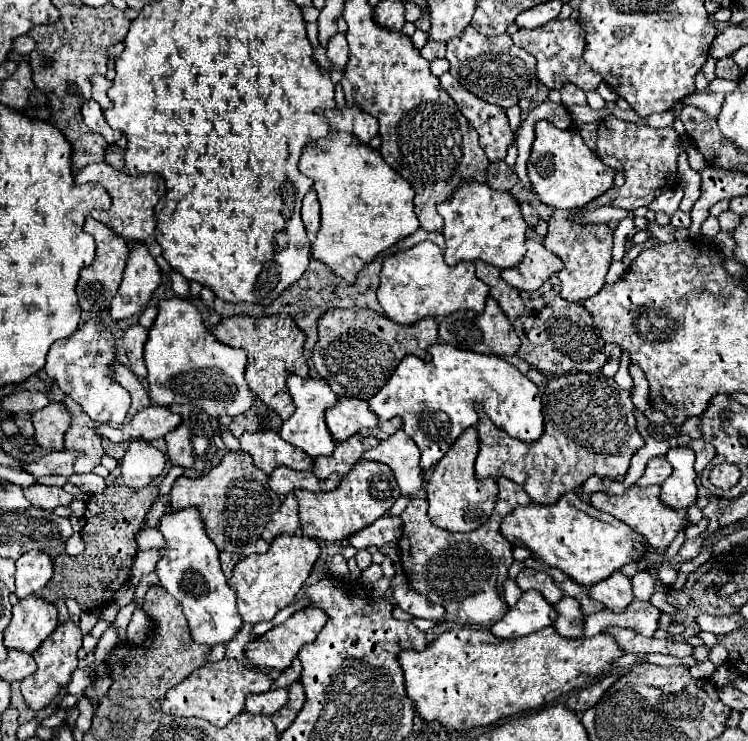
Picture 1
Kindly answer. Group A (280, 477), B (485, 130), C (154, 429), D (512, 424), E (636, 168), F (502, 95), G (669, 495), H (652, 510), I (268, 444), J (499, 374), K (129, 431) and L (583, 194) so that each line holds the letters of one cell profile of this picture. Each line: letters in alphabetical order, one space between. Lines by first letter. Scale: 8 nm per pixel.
A
B
C K
D J
E
F
G
H
I
L

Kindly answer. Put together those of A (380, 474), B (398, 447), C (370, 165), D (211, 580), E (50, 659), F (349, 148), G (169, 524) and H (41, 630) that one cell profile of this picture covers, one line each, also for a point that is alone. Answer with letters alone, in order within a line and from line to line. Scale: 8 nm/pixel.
A
B
C F
D G
E
H

